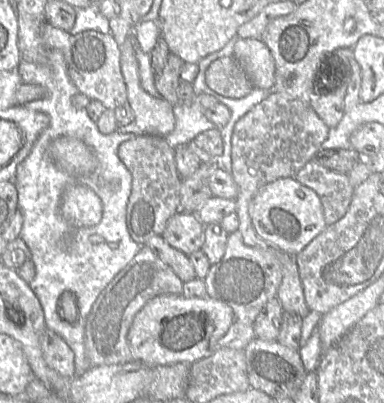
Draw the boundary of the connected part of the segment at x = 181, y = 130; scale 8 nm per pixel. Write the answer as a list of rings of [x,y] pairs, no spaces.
[[[194,98],[190,104],[173,107],[175,127],[170,134],[164,137],[173,149],[184,147],[187,143],[194,141],[198,134],[216,127],[204,115],[205,109],[197,98]]]

